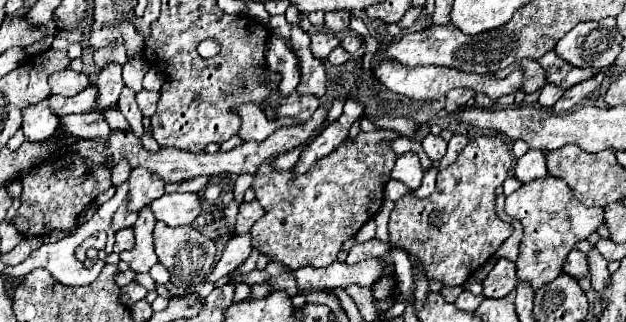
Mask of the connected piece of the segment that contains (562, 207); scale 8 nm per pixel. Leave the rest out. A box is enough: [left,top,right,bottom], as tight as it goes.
[505,177,603,291]

